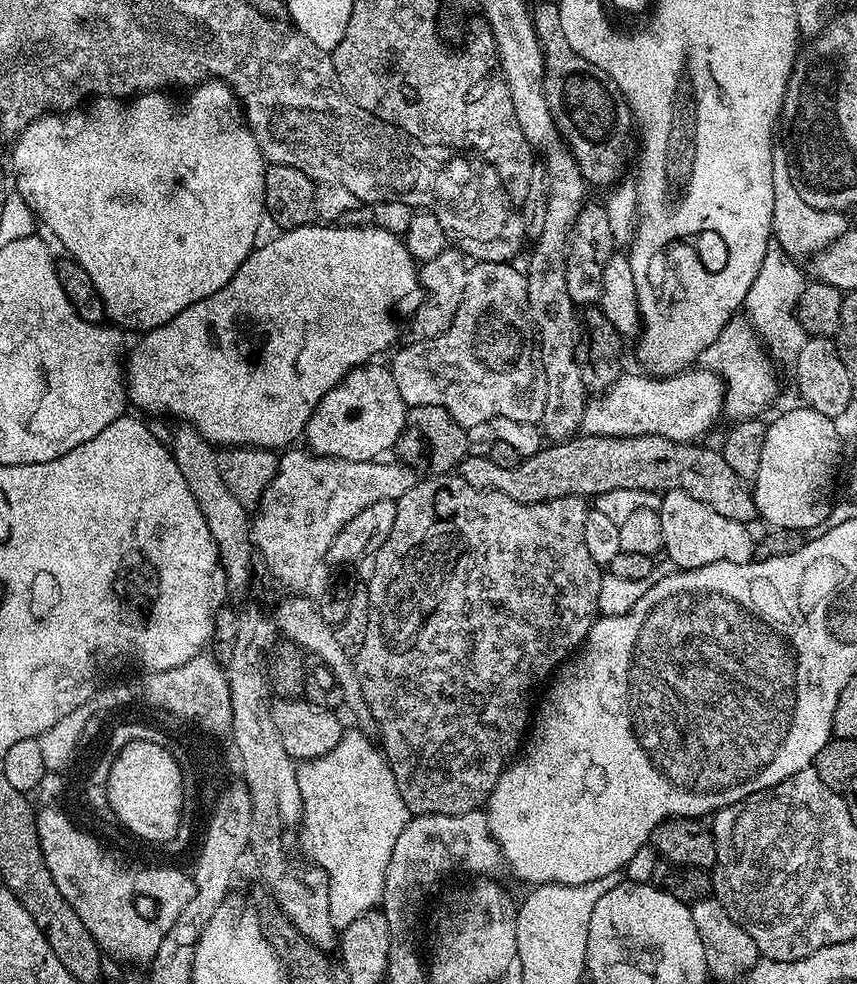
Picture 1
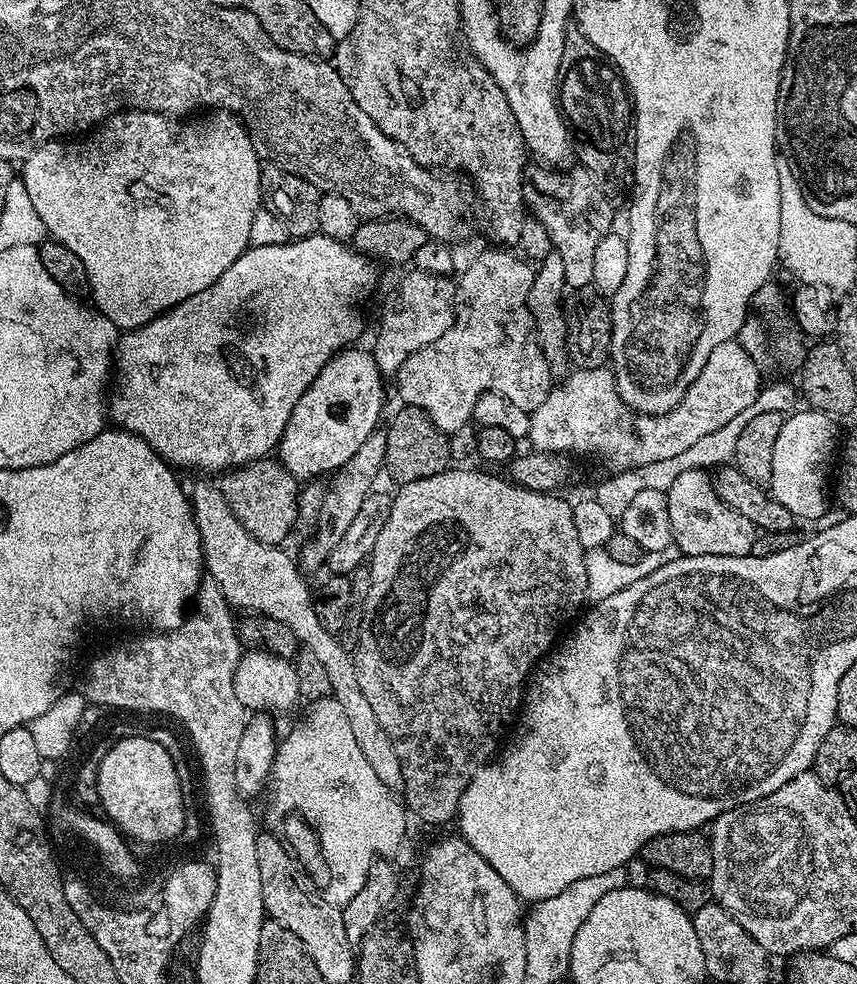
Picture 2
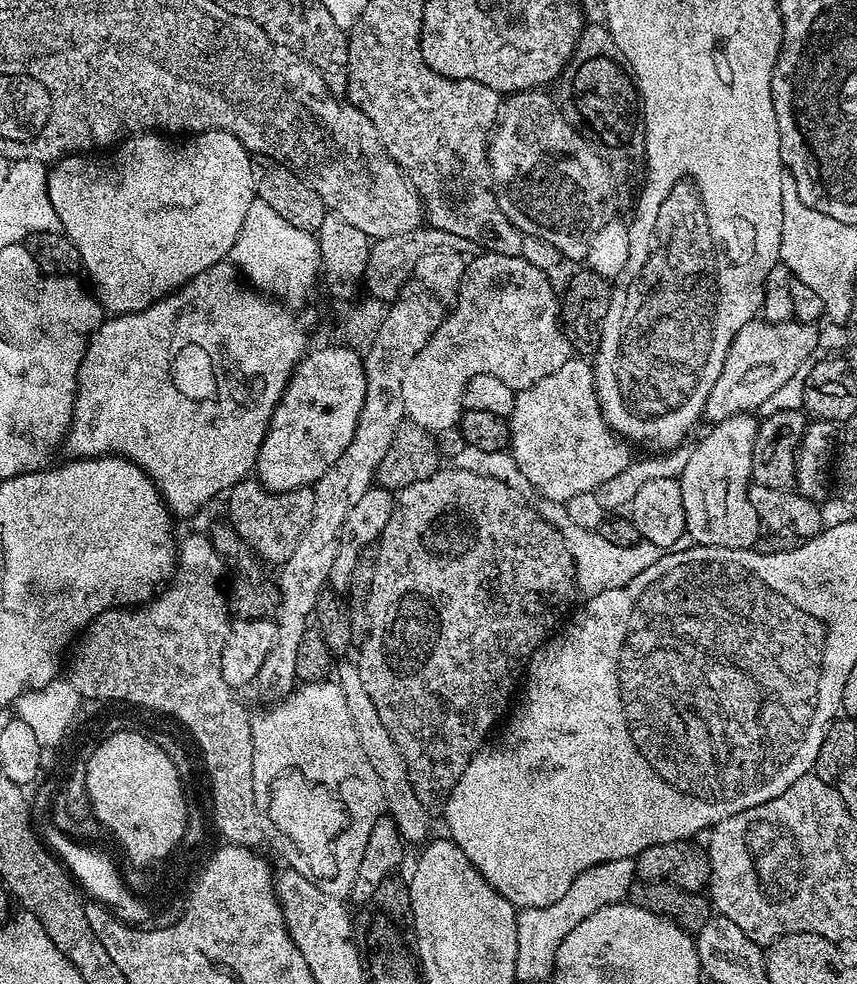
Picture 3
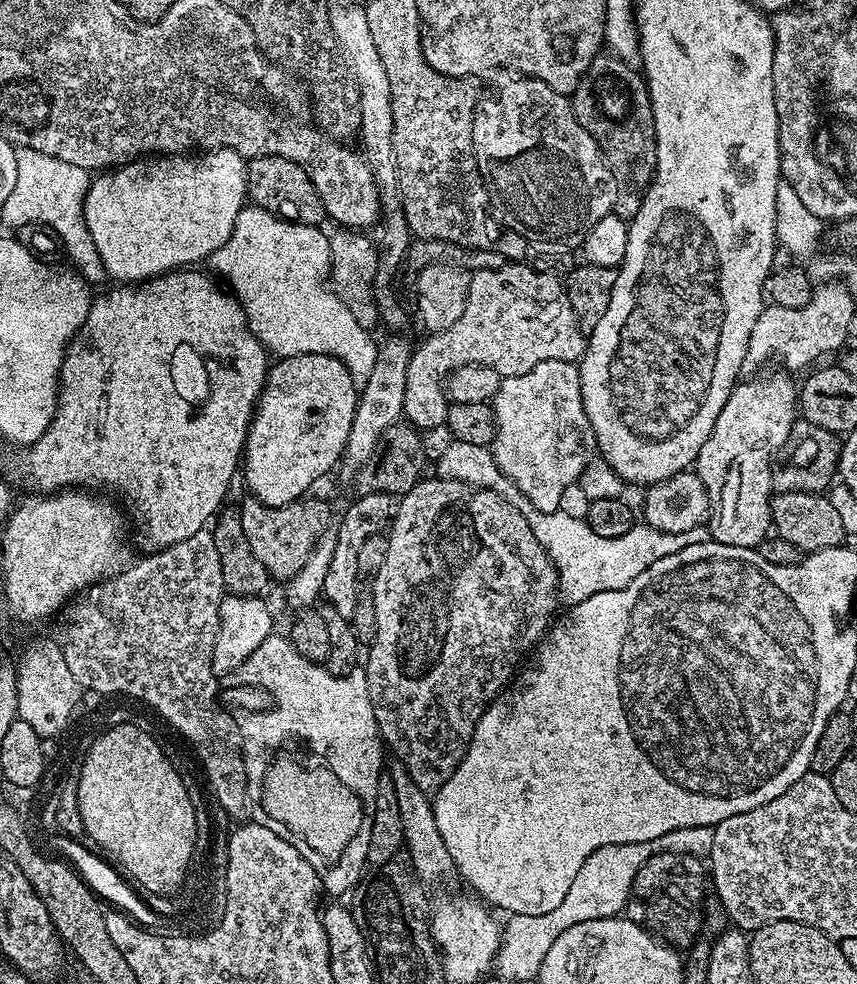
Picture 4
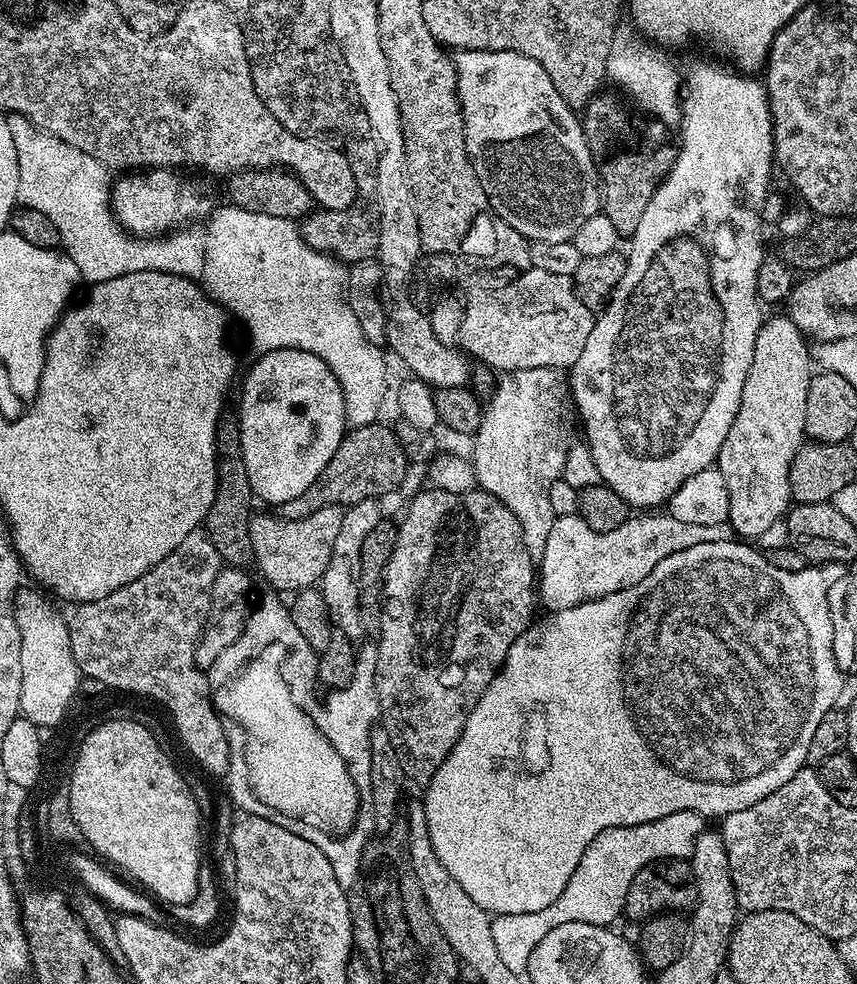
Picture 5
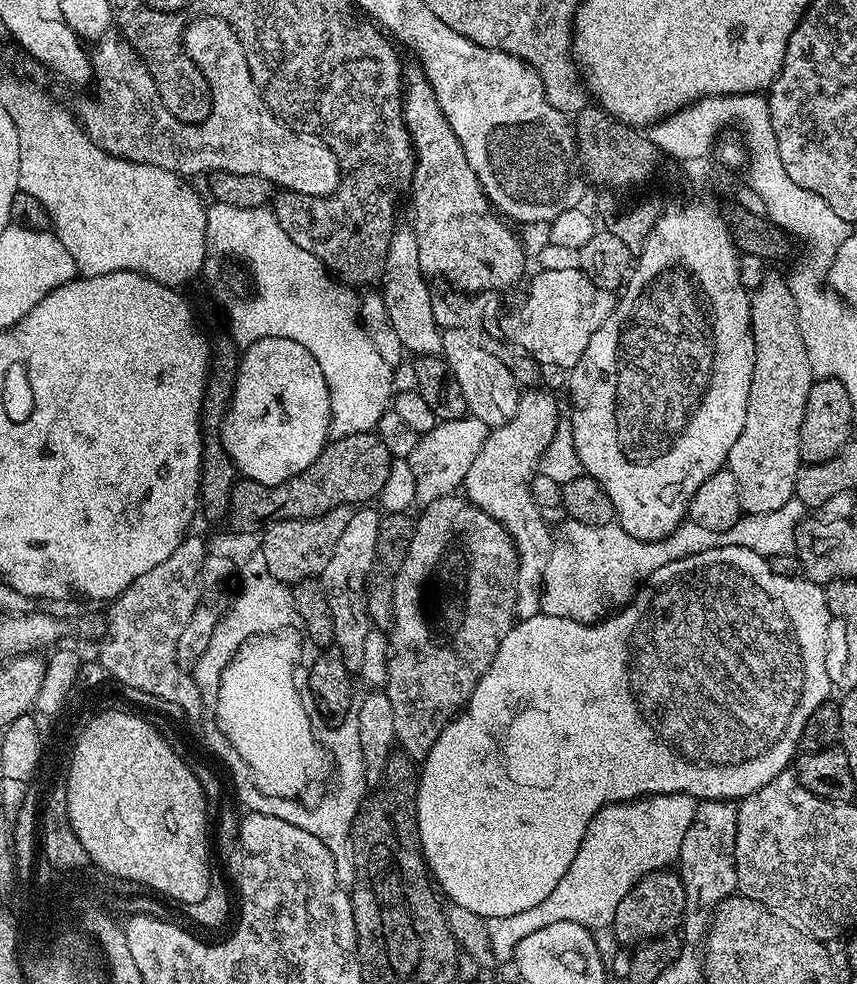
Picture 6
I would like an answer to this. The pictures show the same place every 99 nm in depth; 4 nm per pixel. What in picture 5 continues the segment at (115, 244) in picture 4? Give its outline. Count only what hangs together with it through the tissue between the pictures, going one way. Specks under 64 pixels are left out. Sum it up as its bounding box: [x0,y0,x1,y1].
[112,168,209,238]

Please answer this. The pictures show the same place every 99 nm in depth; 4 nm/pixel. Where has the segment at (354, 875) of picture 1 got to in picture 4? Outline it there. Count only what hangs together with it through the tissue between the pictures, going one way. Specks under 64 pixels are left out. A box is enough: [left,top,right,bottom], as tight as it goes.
[232,634,386,802]

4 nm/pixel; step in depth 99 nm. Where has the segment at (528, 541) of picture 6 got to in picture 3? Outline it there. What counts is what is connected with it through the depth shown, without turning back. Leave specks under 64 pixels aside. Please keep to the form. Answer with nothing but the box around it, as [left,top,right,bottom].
[508,358,634,503]

